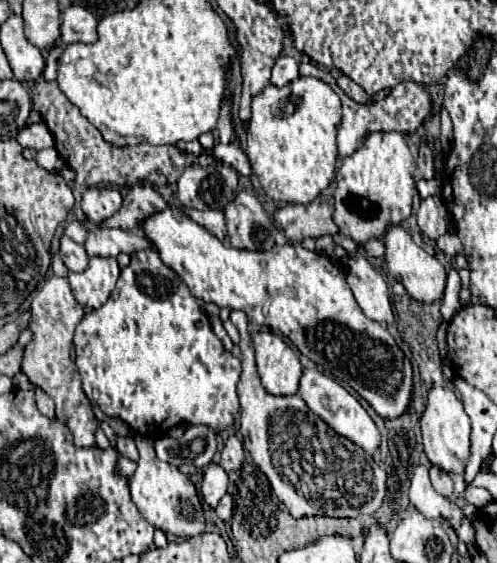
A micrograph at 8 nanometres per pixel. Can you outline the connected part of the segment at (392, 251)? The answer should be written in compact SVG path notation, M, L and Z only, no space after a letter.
M390 223L382 241L384 241L384 247L386 247L384 259L386 259L386 265L388 265L388 273L404 285L408 295L412 299L420 301L420 303L432 303L432 301L440 299L440 295L444 293L444 287L446 287L446 271L438 263L438 259L434 255L426 253L422 247L418 247L412 241L410 233L402 225Z

